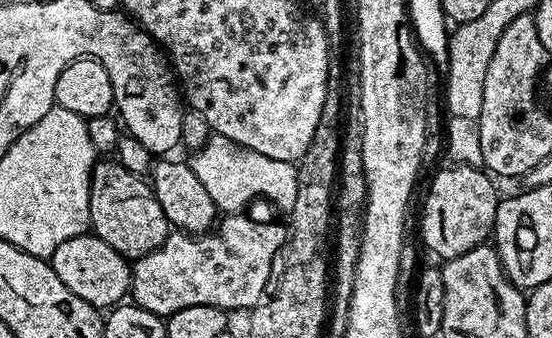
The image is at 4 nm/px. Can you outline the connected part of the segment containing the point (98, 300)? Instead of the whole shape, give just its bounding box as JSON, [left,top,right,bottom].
[51,234,133,310]

